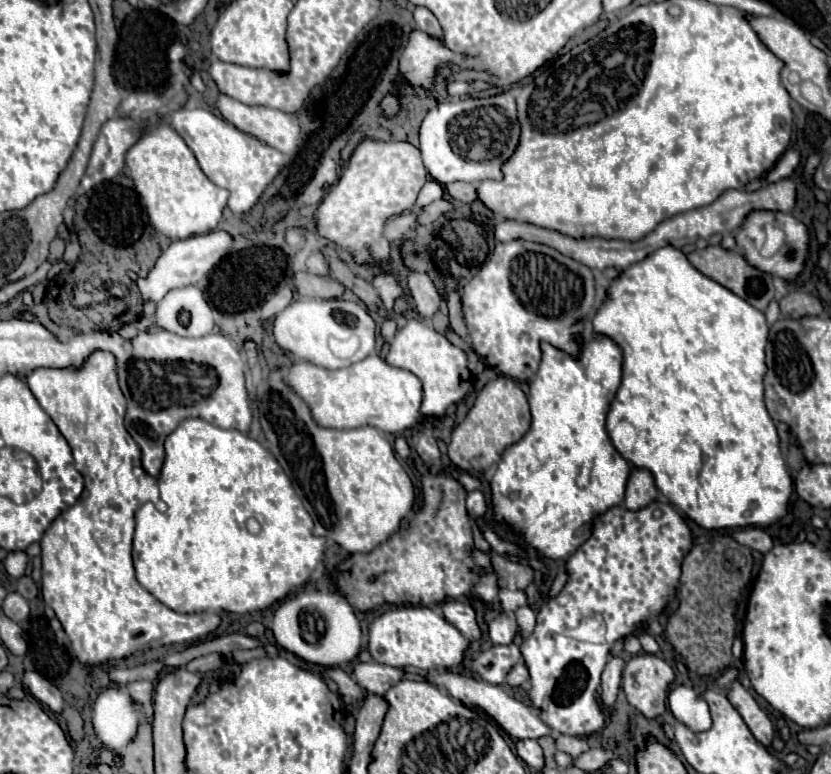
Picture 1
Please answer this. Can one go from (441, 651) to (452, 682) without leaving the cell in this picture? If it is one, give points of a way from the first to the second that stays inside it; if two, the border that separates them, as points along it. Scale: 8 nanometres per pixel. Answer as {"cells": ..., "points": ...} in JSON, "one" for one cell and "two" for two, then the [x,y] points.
{"cells":"two","points":[[428,671],[434,669],[442,670],[445,668],[449,670],[456,669]]}

